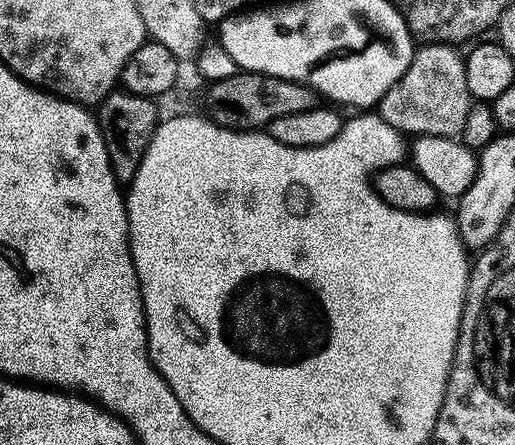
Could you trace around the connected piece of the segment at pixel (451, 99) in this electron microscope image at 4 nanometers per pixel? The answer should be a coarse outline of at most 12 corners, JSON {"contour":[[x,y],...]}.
{"contour":[[424,43],[380,99],[401,134],[459,138],[461,50]]}

